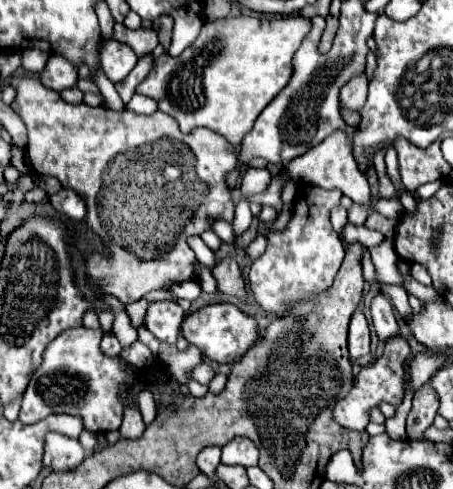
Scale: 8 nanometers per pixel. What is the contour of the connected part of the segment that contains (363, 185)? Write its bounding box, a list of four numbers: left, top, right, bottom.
[250,132,371,218]

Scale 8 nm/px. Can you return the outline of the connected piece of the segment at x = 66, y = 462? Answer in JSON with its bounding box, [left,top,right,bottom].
[43,432,85,472]

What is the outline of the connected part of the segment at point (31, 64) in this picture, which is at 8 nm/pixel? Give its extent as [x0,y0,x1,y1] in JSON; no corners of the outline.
[23,48,49,74]

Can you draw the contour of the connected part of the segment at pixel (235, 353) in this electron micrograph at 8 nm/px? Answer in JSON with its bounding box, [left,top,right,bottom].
[183,304,261,364]

